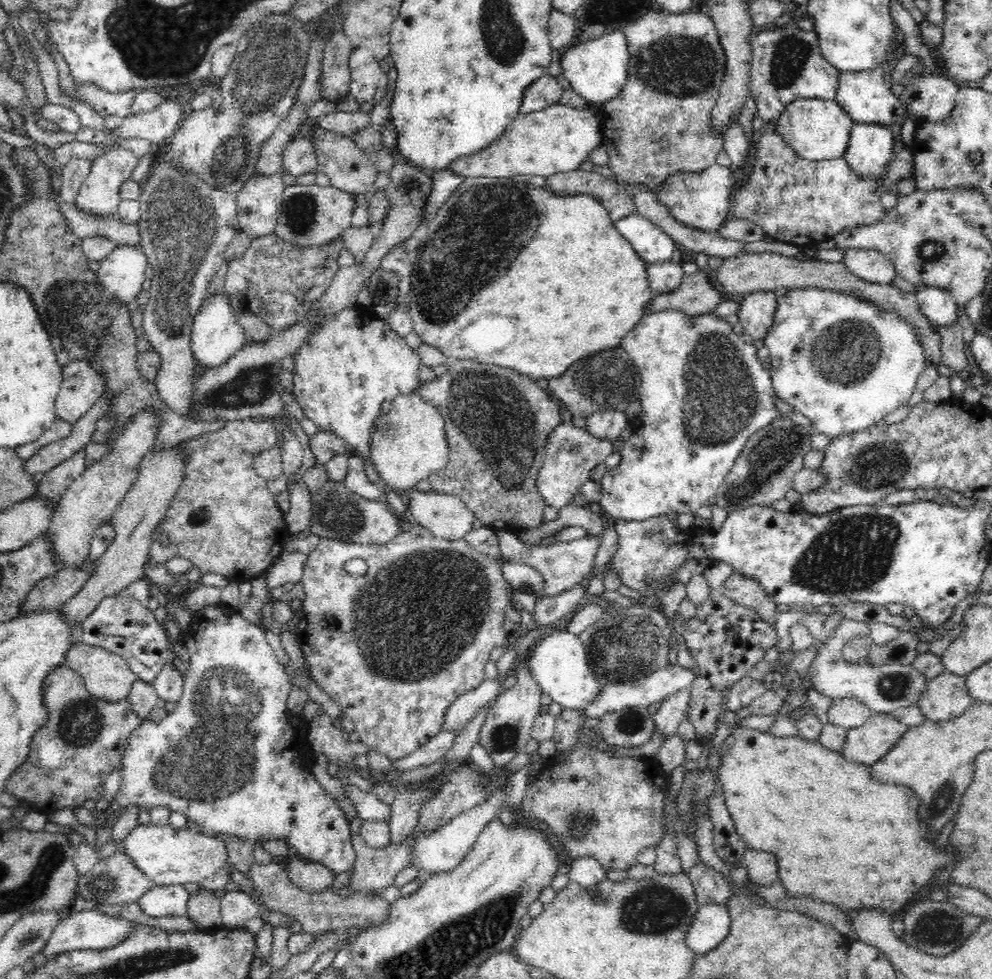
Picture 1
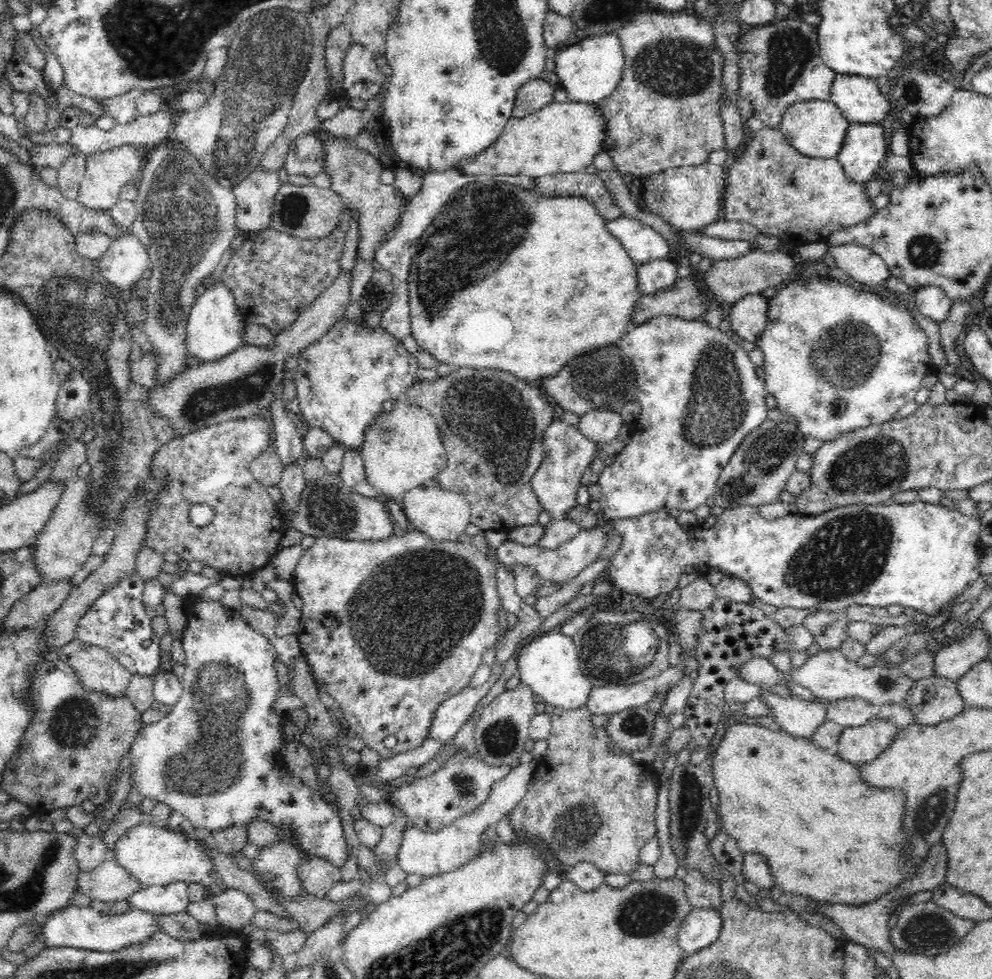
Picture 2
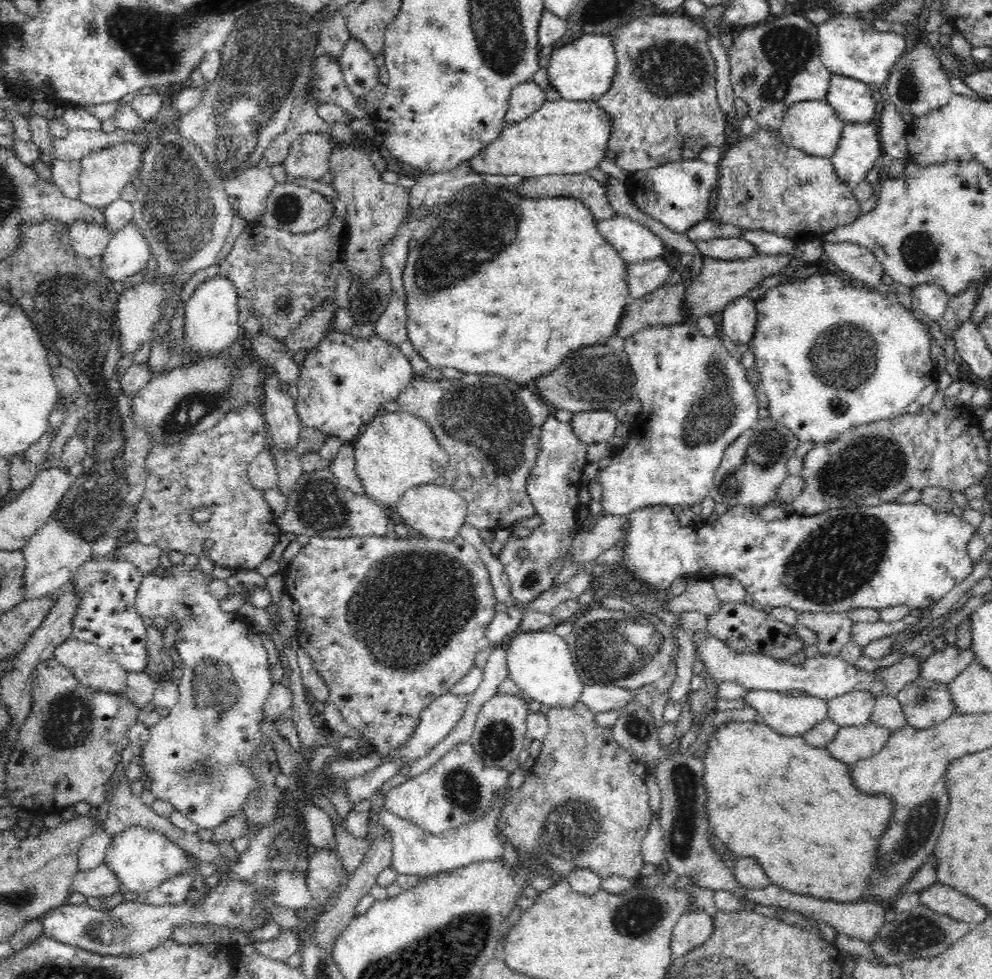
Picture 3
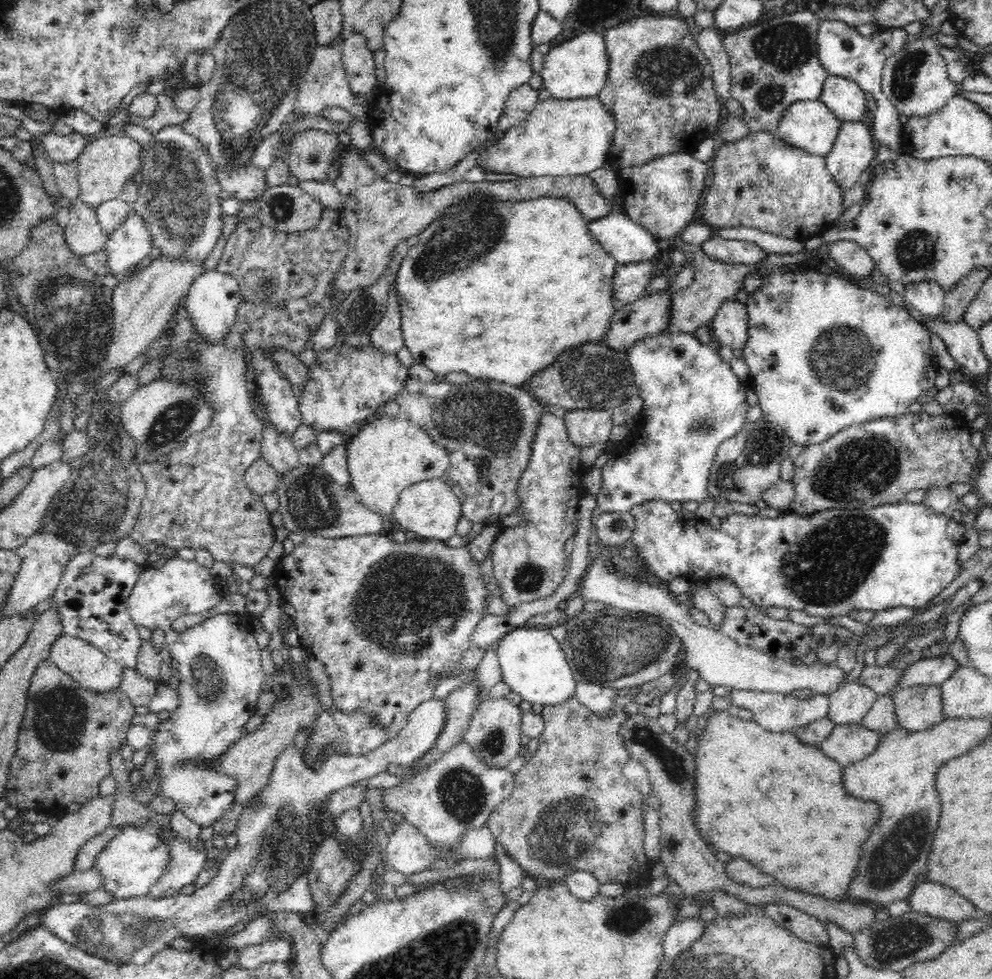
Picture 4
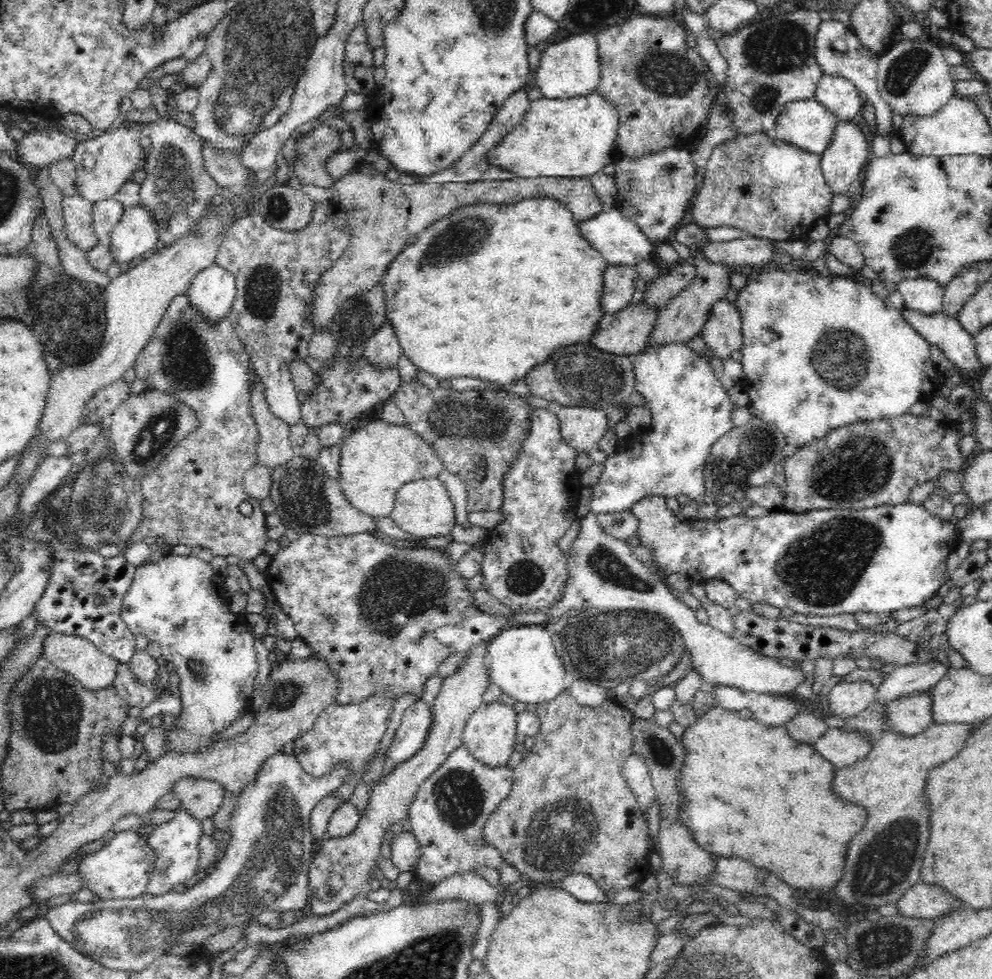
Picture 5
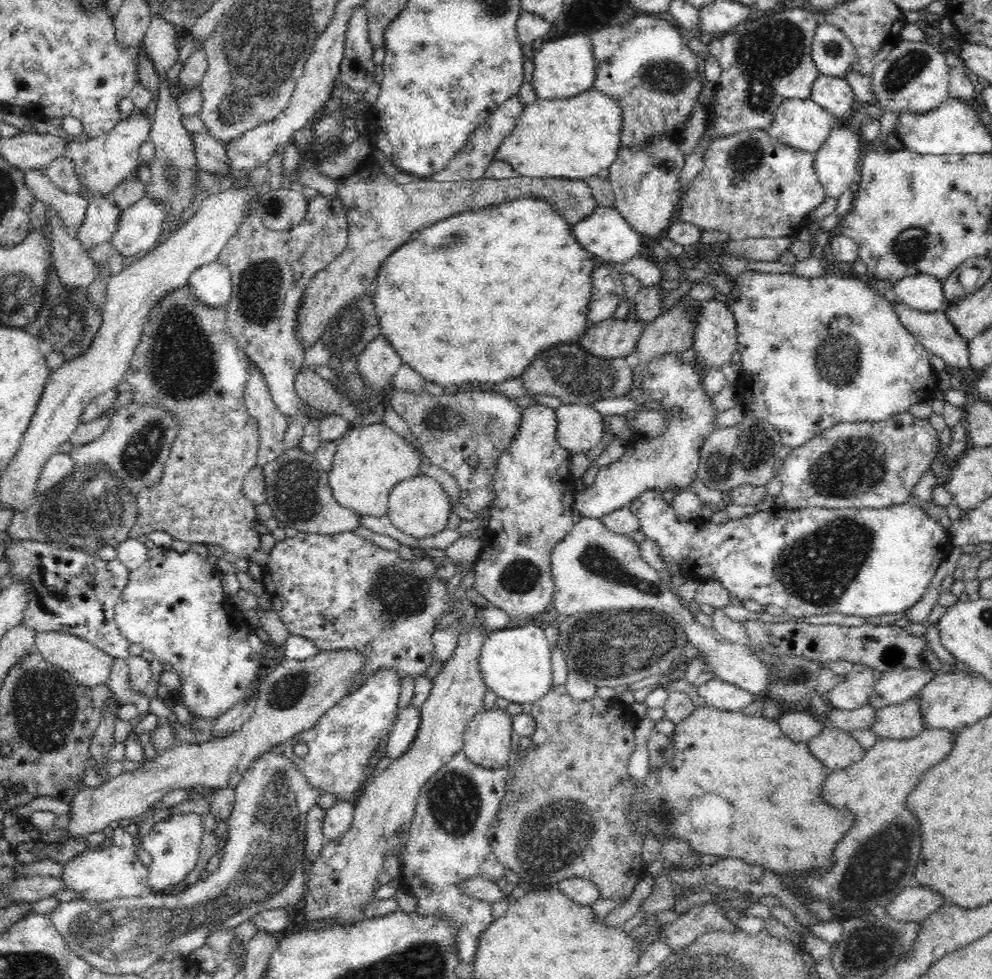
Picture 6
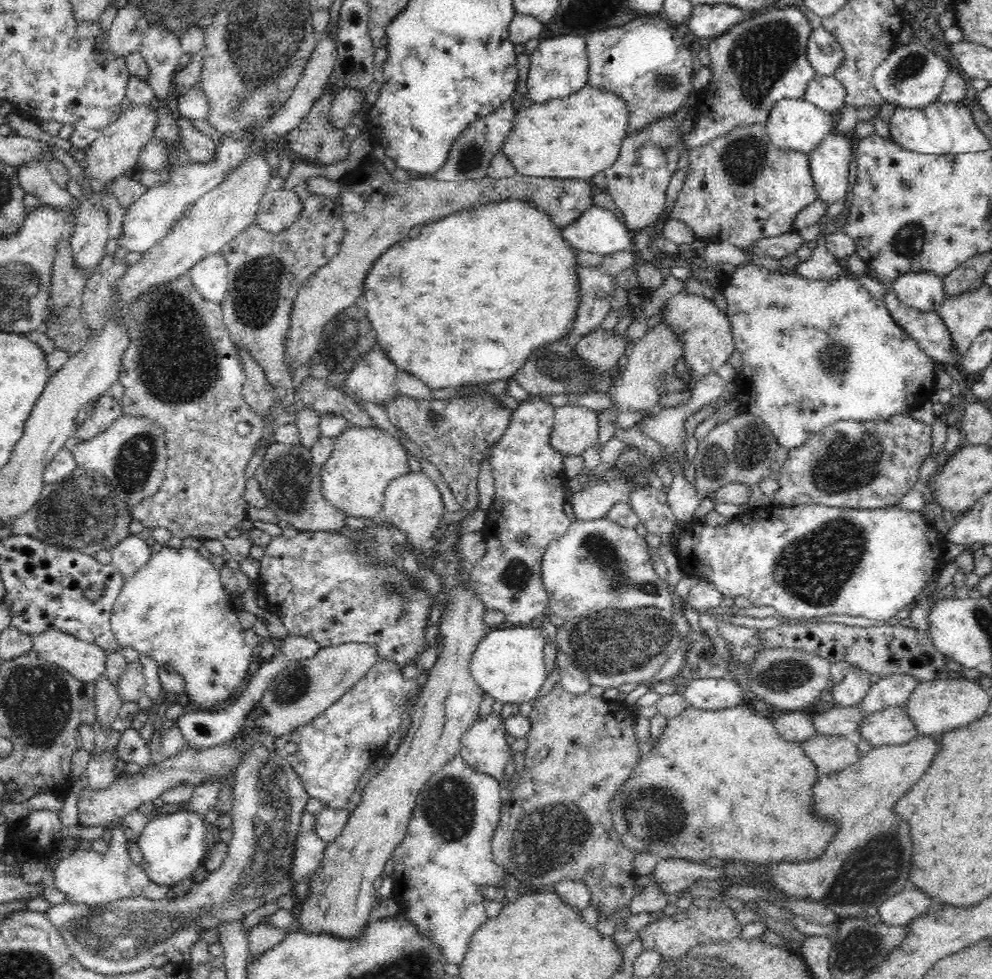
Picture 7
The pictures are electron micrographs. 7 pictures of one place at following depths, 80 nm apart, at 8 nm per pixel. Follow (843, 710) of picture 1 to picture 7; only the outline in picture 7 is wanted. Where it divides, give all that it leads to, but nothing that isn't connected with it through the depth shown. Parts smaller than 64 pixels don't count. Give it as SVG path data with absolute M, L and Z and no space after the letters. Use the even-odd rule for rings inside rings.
M862 669L851 670L840 684L833 685L829 693L836 706L858 706L873 685L870 675L869 672Z

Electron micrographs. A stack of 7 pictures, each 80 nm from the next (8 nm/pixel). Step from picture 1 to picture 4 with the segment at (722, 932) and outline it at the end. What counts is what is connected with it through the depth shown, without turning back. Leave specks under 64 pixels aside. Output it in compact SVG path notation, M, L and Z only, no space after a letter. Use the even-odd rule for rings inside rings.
M702 917L684 919L673 924L663 938L663 956L674 958L688 950L693 942L696 942L704 932L704 927L708 924Z

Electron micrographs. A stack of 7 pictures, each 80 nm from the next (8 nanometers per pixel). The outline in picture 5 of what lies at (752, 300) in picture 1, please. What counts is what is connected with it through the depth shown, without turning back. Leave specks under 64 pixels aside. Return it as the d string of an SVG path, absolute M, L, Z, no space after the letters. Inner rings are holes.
M725 299L710 308L710 318L704 326L702 340L708 358L727 360L742 346L742 318L736 304Z

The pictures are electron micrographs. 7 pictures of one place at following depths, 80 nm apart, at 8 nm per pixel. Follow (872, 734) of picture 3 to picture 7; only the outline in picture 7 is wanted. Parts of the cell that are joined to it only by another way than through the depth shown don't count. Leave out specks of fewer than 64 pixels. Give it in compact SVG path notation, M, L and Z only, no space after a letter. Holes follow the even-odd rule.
M816 734L800 745L822 776L844 770L861 758L854 736Z

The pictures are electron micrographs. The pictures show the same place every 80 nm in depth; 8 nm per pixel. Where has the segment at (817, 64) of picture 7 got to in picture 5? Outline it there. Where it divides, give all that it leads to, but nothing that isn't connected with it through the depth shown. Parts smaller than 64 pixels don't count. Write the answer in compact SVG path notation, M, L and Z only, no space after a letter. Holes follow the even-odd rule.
M827 20L819 24L815 36L815 59L823 70L823 74L841 76L851 80L856 89L866 95L867 101L875 108L877 122L876 134L898 135L897 129L892 130L892 116L894 115L888 103L880 97L877 86L877 70L880 56L868 52L859 41L851 27L847 27L842 21Z

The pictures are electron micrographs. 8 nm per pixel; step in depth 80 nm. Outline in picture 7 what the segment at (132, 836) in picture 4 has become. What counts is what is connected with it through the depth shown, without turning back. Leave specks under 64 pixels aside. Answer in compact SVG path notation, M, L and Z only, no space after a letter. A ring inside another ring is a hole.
M114 825L109 836L110 851L106 854L78 849L72 851L53 870L54 888L65 894L67 902L88 907L102 907L122 898L142 896L150 879L147 871L130 859L128 833L125 827Z

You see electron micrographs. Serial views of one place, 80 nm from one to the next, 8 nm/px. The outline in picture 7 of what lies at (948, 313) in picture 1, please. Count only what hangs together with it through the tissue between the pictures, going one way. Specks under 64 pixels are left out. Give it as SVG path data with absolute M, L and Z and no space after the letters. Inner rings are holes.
M928 271L901 274L888 287L902 305L926 312L938 310L946 298L943 277Z

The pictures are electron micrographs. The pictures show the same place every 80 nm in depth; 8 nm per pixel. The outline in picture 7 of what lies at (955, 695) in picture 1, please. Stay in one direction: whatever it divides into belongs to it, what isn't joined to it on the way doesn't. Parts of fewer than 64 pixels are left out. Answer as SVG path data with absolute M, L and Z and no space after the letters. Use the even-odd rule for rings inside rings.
M903 705L888 707L864 717L854 738L859 736L876 748L888 744L904 744L916 739L919 734Z

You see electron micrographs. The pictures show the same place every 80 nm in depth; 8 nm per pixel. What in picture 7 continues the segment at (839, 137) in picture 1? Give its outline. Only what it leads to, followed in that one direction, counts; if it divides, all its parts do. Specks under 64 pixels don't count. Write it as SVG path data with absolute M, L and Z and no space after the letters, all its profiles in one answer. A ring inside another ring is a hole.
M782 99L770 109L764 124L771 141L782 150L809 153L826 138L832 129L831 113L802 99Z

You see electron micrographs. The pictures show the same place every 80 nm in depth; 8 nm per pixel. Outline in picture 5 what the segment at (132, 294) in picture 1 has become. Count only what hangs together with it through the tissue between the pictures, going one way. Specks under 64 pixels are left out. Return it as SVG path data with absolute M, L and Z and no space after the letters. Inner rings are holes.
M142 204L129 206L112 231L110 254L126 269L155 250L157 242L154 215Z

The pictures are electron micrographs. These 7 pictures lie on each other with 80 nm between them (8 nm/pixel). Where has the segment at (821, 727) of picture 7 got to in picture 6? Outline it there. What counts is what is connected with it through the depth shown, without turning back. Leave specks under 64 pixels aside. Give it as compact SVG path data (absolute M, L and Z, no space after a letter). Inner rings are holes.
M869 703L866 705L853 708L852 710L840 710L830 708L828 721L821 721L821 725L826 728L839 728L844 732L852 732L852 730L864 730L875 721L877 709Z

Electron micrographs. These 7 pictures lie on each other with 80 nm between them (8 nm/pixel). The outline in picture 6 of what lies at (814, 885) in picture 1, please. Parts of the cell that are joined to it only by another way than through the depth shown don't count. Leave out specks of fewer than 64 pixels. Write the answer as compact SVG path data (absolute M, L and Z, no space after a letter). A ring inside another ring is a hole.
M708 705L697 706L687 718L675 724L674 733L671 734L671 741L673 742L671 763L668 763L668 766L662 766L660 770L650 770L650 774L646 778L646 784L642 788L634 787L636 792L633 792L634 798L630 802L630 810L628 810L627 817L629 826L634 826L634 822L638 822L636 826L646 828L646 832L650 832L650 836L655 836L661 844L664 844L666 837L682 839L682 841L691 844L690 849L696 854L713 854L722 859L739 858L752 865L760 865L770 869L783 878L786 876L799 877L806 873L818 873L818 870L823 873L826 868L832 866L834 846L848 832L848 828L852 826L854 818L852 818L851 812L848 814L846 810L828 808L822 802L820 790L822 790L822 784L826 782L830 772L809 751L807 743L798 743L788 738L782 732L776 720L770 720L759 714L744 714L741 710L728 711Z

